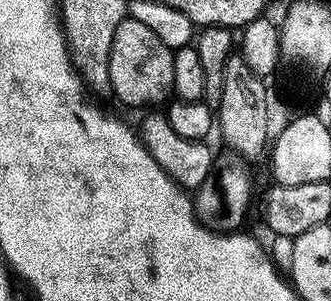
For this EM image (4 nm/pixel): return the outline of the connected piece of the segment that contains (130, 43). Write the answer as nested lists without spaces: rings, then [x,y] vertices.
[[[125,20],[121,27],[117,27],[117,39],[113,39],[111,85],[114,96],[119,96],[125,104],[132,105],[135,109],[143,109],[146,105],[159,105],[167,96],[172,96],[175,88],[175,53],[149,27],[145,27],[144,23]]]

